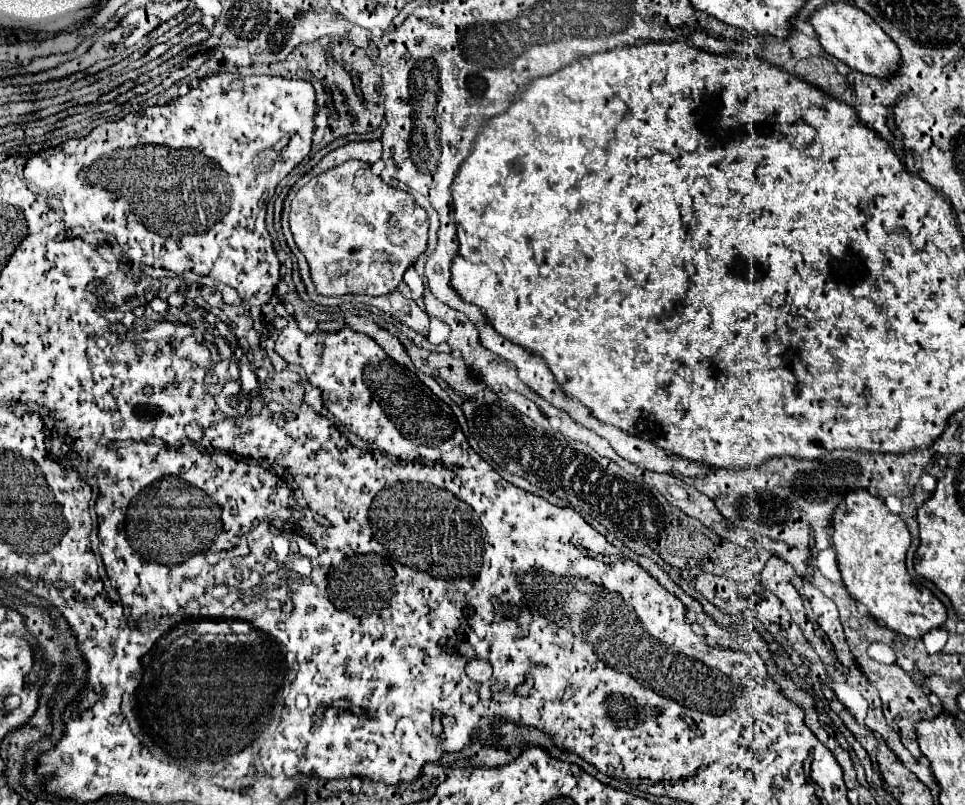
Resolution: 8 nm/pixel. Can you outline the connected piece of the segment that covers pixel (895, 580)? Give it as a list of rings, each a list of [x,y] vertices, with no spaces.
[[[868,490],[848,494],[836,506],[832,526],[832,546],[836,550],[842,582],[848,594],[868,608],[872,618],[906,638],[920,638],[926,630],[944,626],[944,604],[928,588],[914,584],[906,572],[904,558],[910,546],[910,532],[900,516],[890,514],[882,498],[872,496]]]

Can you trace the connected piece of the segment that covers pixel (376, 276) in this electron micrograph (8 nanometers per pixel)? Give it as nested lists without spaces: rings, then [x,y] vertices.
[[[348,160],[332,170],[322,172],[320,176],[312,178],[306,186],[302,186],[290,204],[288,222],[296,246],[306,256],[316,292],[322,296],[390,294],[402,282],[404,272],[414,266],[416,258],[428,246],[426,210],[414,202],[412,194],[388,186],[386,182],[382,182],[380,176],[372,174],[366,162],[360,160]]]

